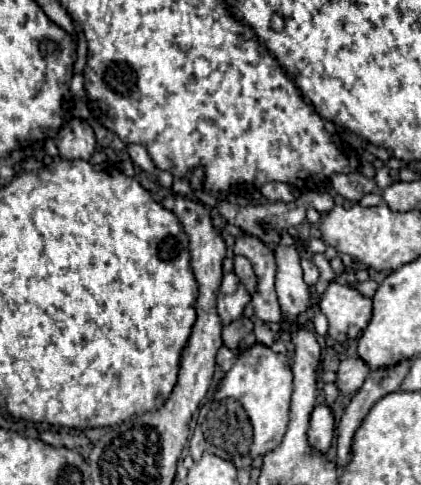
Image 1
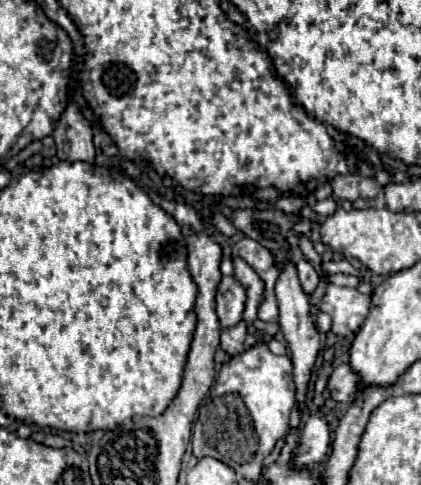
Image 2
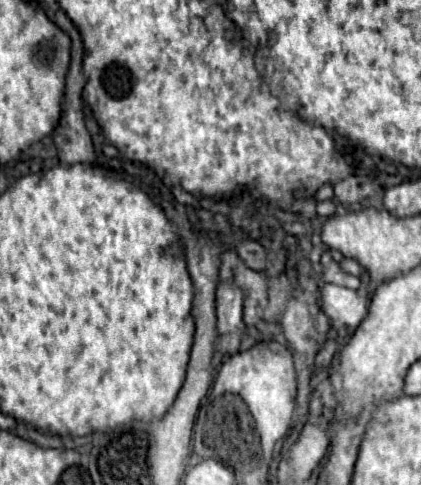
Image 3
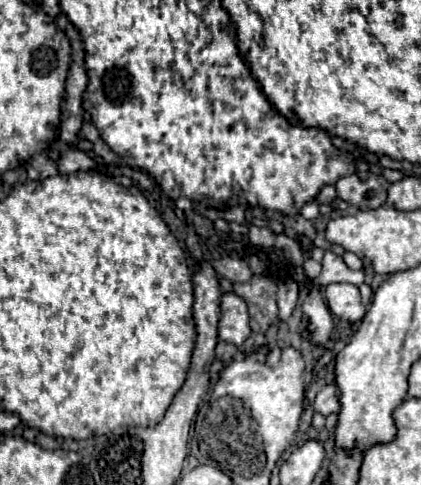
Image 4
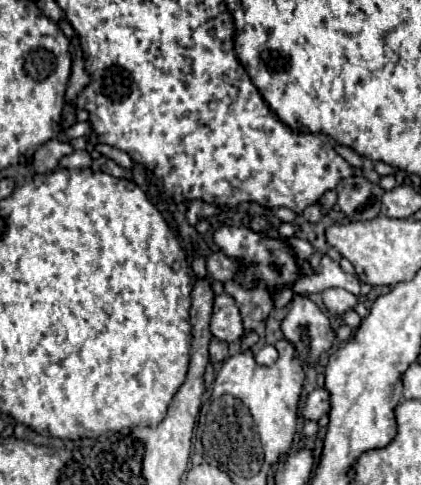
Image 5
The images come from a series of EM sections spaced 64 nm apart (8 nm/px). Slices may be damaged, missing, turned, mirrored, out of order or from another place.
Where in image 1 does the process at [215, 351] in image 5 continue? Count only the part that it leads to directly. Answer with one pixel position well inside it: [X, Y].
[234, 333]

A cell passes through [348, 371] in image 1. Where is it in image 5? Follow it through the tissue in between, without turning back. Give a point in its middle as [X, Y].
[319, 403]

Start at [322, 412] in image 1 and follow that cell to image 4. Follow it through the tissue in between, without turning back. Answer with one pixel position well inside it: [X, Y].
[300, 470]

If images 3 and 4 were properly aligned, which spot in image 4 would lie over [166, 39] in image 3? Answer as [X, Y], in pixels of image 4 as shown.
[166, 40]

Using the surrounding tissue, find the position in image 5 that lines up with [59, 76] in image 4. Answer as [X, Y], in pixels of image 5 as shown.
[58, 74]

